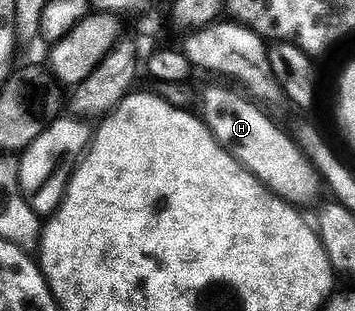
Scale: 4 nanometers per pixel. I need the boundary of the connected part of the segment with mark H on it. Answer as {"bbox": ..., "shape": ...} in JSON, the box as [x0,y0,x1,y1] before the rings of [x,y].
{"bbox":[199,86,323,208],"shape":[[[209,86],[199,94],[200,117],[217,137],[218,144],[240,166],[247,168],[247,172],[255,175],[278,198],[306,208],[320,196],[321,186],[323,190],[321,171],[294,137],[292,139],[283,127],[276,126],[256,101],[247,98],[225,86]]]}

